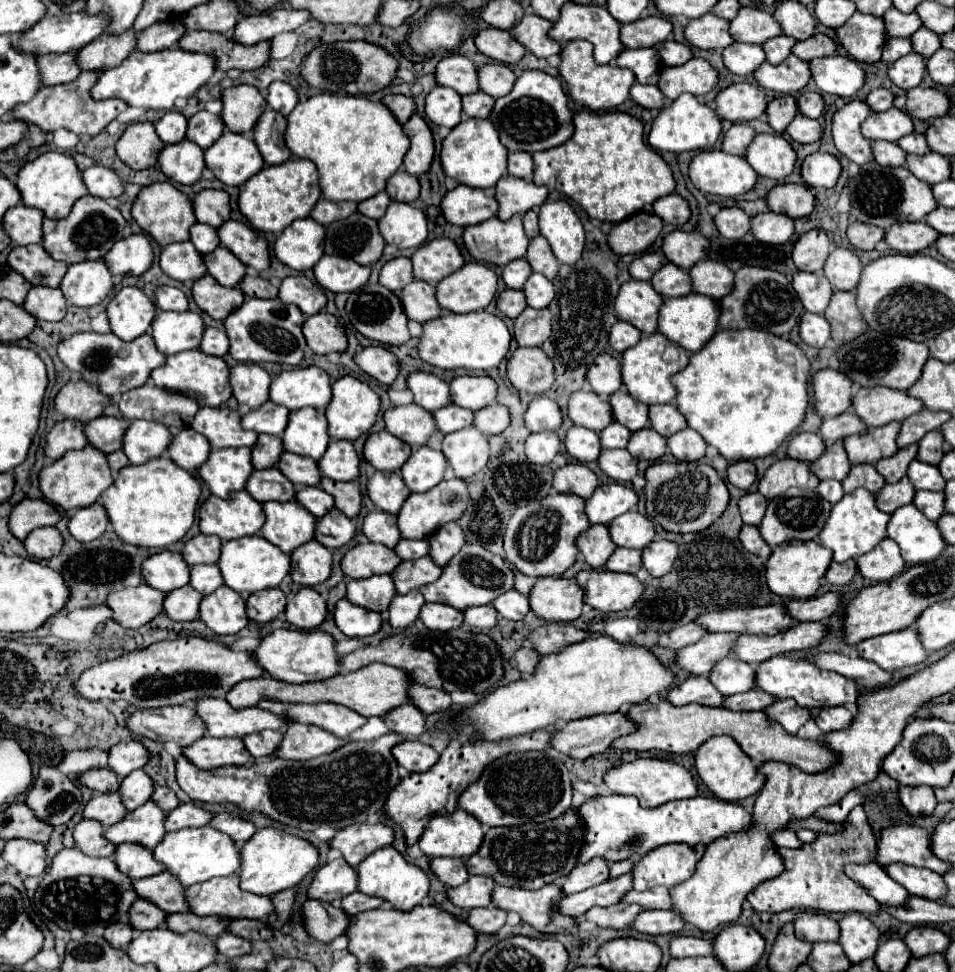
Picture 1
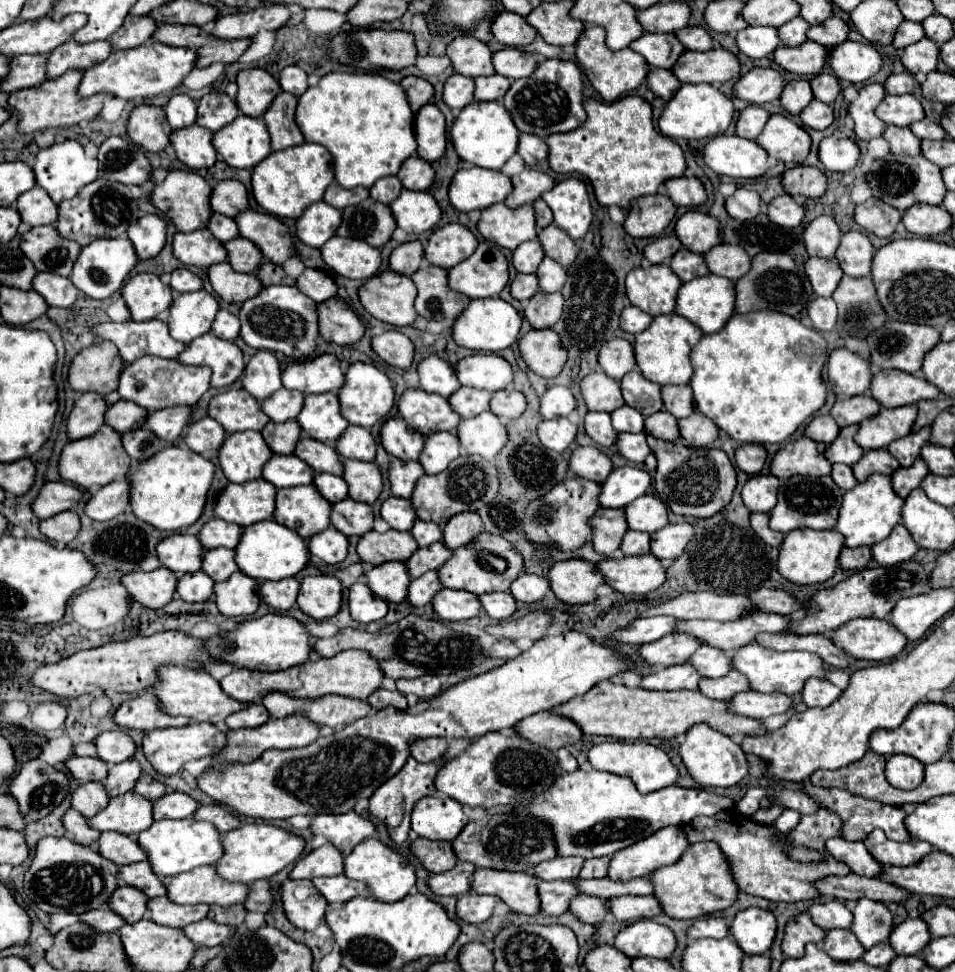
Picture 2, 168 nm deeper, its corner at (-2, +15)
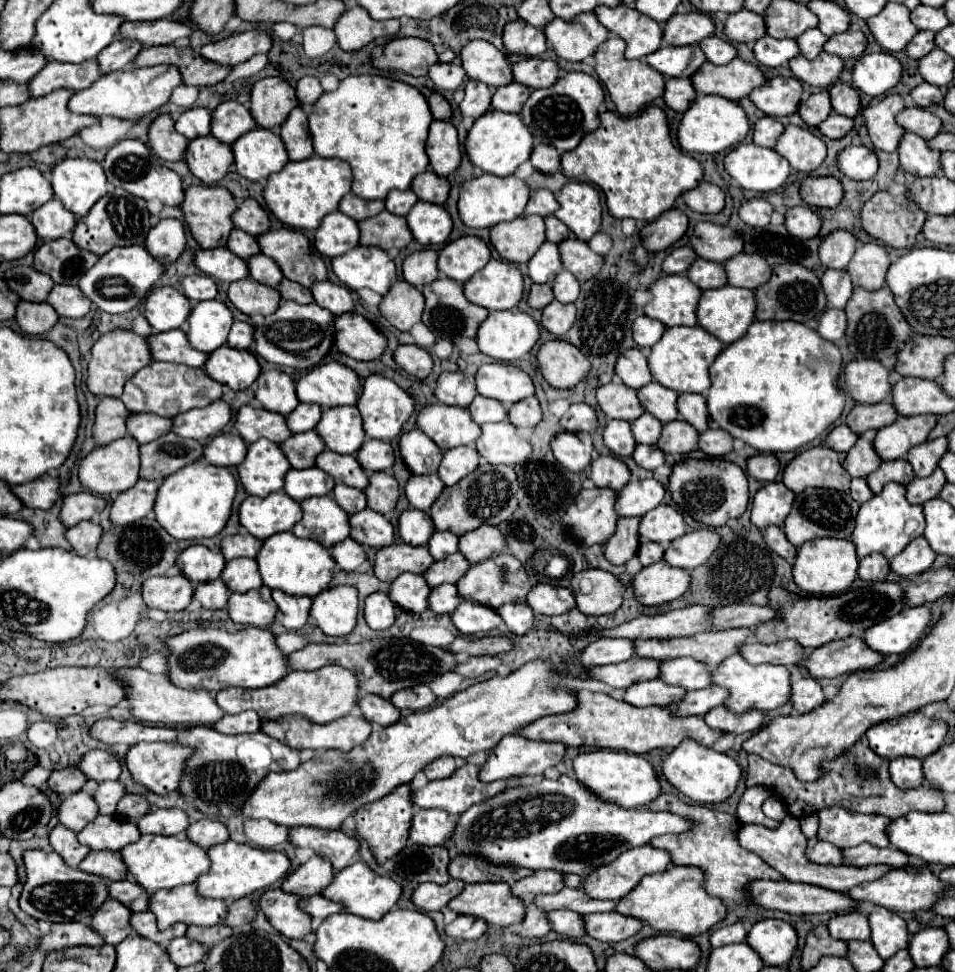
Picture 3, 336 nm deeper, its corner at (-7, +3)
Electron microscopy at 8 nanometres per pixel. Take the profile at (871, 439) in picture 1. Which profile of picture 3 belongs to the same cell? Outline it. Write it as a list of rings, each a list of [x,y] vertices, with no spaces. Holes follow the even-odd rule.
[[[915,415],[915,417],[899,417],[893,425],[887,425],[877,431],[875,451],[883,461],[903,459],[907,451],[919,443],[923,443],[937,423],[937,415]]]

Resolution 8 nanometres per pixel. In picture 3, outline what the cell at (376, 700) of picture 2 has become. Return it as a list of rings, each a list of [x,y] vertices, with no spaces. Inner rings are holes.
[[[361,693],[357,699],[357,707],[359,707],[359,713],[369,723],[387,727],[387,725],[393,725],[399,721],[399,711],[393,707],[393,703],[379,695],[363,695]]]

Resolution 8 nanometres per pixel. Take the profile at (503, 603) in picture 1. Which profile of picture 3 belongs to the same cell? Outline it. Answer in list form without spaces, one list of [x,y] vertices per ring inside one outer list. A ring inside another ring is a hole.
[[[537,583],[527,595],[527,605],[535,613],[563,615],[575,607],[575,597],[569,587],[557,587],[549,583]]]

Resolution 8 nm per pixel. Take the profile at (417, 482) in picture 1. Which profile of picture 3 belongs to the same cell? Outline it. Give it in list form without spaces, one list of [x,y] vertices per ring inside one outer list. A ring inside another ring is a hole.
[[[453,447],[443,453],[443,461],[439,465],[437,475],[445,485],[455,485],[479,465],[479,453],[475,447]]]

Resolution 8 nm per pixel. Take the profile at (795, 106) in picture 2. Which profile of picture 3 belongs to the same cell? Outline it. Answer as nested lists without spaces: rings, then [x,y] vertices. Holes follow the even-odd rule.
[[[827,89],[821,91],[821,93],[815,93],[811,97],[807,97],[799,105],[799,115],[811,127],[817,127],[821,121],[825,121],[831,115],[831,111],[833,111],[833,107],[831,107],[829,91]]]

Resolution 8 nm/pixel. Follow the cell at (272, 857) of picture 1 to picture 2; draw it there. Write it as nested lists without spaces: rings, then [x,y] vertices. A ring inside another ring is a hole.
[[[250,823],[250,825],[240,825],[238,829],[226,833],[222,837],[224,843],[224,857],[216,863],[220,877],[226,881],[240,881],[250,885],[252,881],[258,879],[270,879],[284,867],[296,863],[302,857],[306,841],[300,835],[294,835],[282,827],[270,825],[270,823]]]

